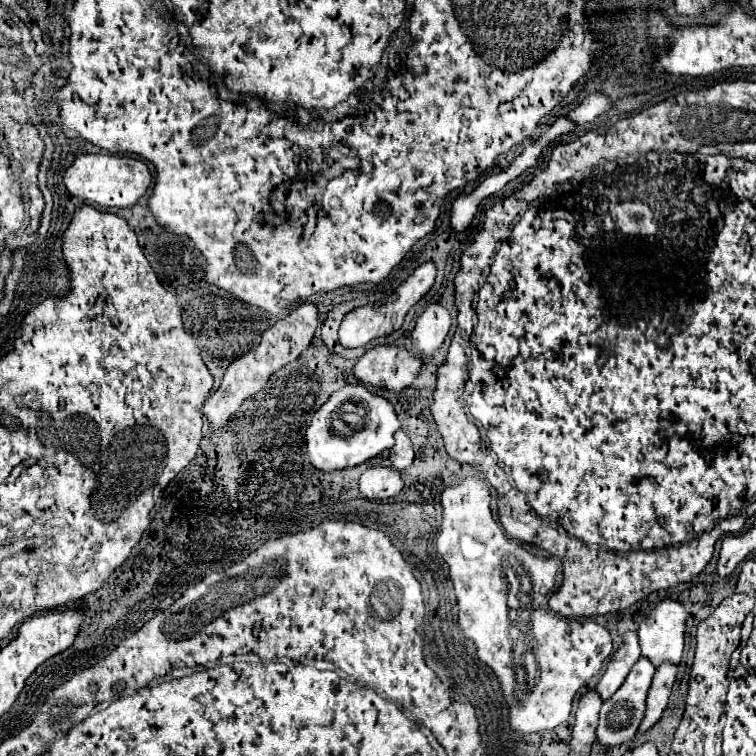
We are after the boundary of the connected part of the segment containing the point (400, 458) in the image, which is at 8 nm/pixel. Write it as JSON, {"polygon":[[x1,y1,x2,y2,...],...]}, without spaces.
{"polygon":[[399,429,399,431,395,433,395,445,393,445,393,449,389,451,389,461,391,461,391,465,393,465,397,471,403,471,403,469,407,469,407,467,413,463,413,459,415,459,415,453,413,453,411,441,409,441,409,437,405,435,405,431]]}

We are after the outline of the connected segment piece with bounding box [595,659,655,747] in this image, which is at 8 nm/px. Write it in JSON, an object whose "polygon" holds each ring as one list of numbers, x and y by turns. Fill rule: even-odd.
{"polygon":[[639,659,633,665,631,673,627,675,625,683,613,693,611,699,607,699,603,703,603,707,599,711,599,727,595,731,599,745,615,747,615,745,621,745,621,743,635,737,637,727,641,723,641,717,643,717,643,711,645,711,645,697,647,697,647,689,651,685,653,673,655,673,655,669,651,667,651,663,647,663,647,659]]}

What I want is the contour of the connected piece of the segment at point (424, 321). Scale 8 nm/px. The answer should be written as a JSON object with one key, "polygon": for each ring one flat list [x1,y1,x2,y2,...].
{"polygon":[[429,305,417,319,417,325,411,333,413,349,421,359,431,357,443,345,451,329,451,315,441,305]]}

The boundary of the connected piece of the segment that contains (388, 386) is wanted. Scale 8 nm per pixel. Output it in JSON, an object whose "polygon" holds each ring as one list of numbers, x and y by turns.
{"polygon":[[377,345,351,369,351,375,371,391,403,391,413,383,421,367,419,355,403,347]]}

